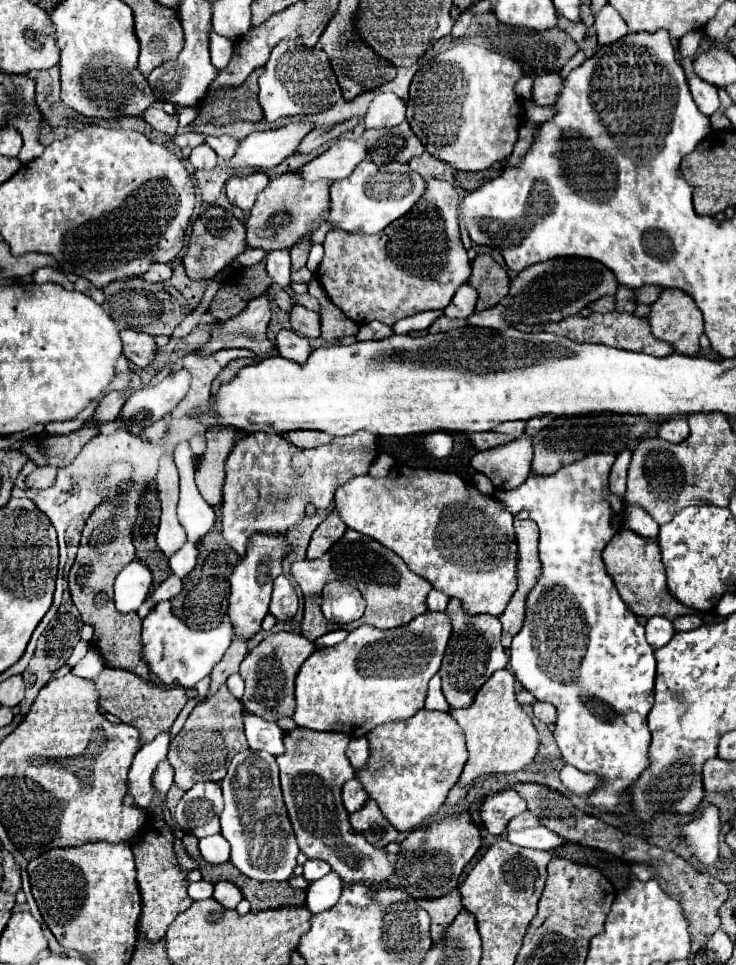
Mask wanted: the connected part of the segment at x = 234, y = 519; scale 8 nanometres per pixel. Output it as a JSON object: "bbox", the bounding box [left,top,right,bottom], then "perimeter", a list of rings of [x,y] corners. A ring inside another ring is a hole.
{"bbox":[222,431,376,557],"perimeter":[[[262,431],[240,439],[226,461],[222,501],[224,539],[242,557],[254,533],[286,533],[294,529],[304,517],[306,501],[318,509],[328,507],[334,491],[346,481],[366,475],[376,455],[376,437],[366,431],[334,437],[328,445],[314,449],[294,447],[280,435]]]}

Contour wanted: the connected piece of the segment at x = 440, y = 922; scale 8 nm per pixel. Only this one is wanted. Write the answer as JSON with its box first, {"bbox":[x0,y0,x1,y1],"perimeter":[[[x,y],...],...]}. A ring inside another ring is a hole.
{"bbox":[416,891,462,943],"perimeter":[[[452,891],[450,895],[444,895],[444,897],[438,897],[438,899],[416,899],[420,903],[420,907],[424,907],[430,917],[432,917],[432,941],[438,943],[446,929],[450,927],[452,919],[462,911],[462,903],[460,903],[460,895],[458,891]]]}

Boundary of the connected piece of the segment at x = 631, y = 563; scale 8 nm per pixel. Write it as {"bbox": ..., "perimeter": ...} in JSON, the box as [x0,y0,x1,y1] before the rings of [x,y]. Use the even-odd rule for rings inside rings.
{"bbox":[604,529,690,619],"perimeter":[[[622,529],[618,531],[610,543],[604,549],[604,565],[608,575],[612,577],[622,601],[626,603],[626,607],[630,607],[630,611],[638,617],[654,617],[654,615],[662,615],[666,619],[676,619],[680,615],[690,613],[690,609],[686,609],[682,603],[678,603],[666,587],[666,575],[664,575],[664,567],[660,561],[660,549],[656,541],[646,541],[642,537],[638,537],[636,533],[632,533],[630,529]]]}

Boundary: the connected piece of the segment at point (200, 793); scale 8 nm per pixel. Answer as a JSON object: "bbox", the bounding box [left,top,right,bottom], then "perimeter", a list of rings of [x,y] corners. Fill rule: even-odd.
{"bbox":[174,783,222,839],"perimeter":[[[196,783],[176,805],[174,819],[178,827],[198,839],[220,833],[218,817],[222,813],[222,791],[218,783]]]}

